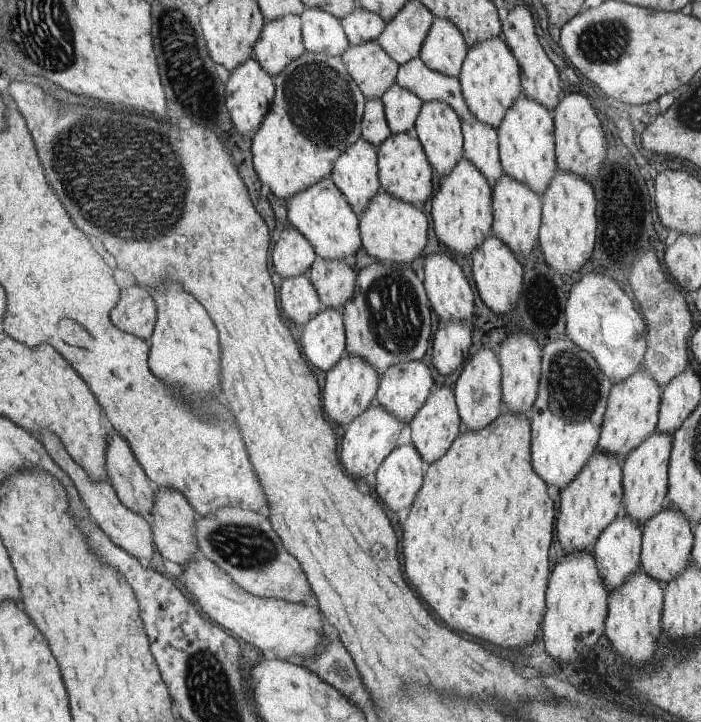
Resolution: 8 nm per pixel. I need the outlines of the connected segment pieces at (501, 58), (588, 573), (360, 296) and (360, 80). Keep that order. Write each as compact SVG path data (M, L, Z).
M502 36L471 47L458 79L463 97L475 117L496 130L504 122L511 106L523 95L521 66Z
M590 553L566 555L552 570L547 594L547 612L544 613L543 620L543 639L546 652L560 662L560 665L584 656L604 634L608 593L595 558Z
M378 260L363 268L355 294L343 308L349 354L365 359L380 374L391 366L422 360L433 328L424 287L408 264Z
M377 41L350 46L342 59L369 100L382 98L399 74L400 64Z

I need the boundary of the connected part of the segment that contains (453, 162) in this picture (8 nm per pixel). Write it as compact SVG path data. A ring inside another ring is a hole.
M440 101L423 103L414 132L427 151L427 158L441 178L448 177L463 158L464 134L462 120L451 106Z

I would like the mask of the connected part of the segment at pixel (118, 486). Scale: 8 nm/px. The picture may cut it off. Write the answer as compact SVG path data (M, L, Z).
M110 428L107 448L107 478L113 484L123 505L145 517L150 516L154 490L148 484L143 465L134 458L130 443Z

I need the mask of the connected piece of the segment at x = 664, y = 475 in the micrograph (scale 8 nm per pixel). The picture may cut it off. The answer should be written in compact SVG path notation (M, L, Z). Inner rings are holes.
M657 431L623 460L624 510L626 515L639 523L640 528L644 528L645 523L667 507L667 485L670 484L673 444L673 435Z

